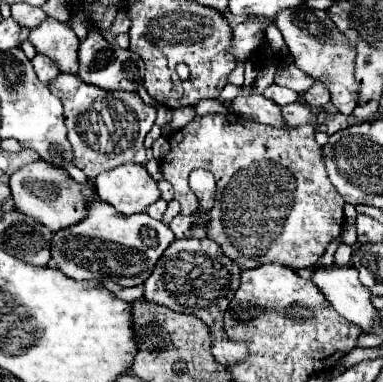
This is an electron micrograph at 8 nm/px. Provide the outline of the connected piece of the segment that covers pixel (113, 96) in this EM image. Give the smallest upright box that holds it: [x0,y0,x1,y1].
[51,75,155,177]

